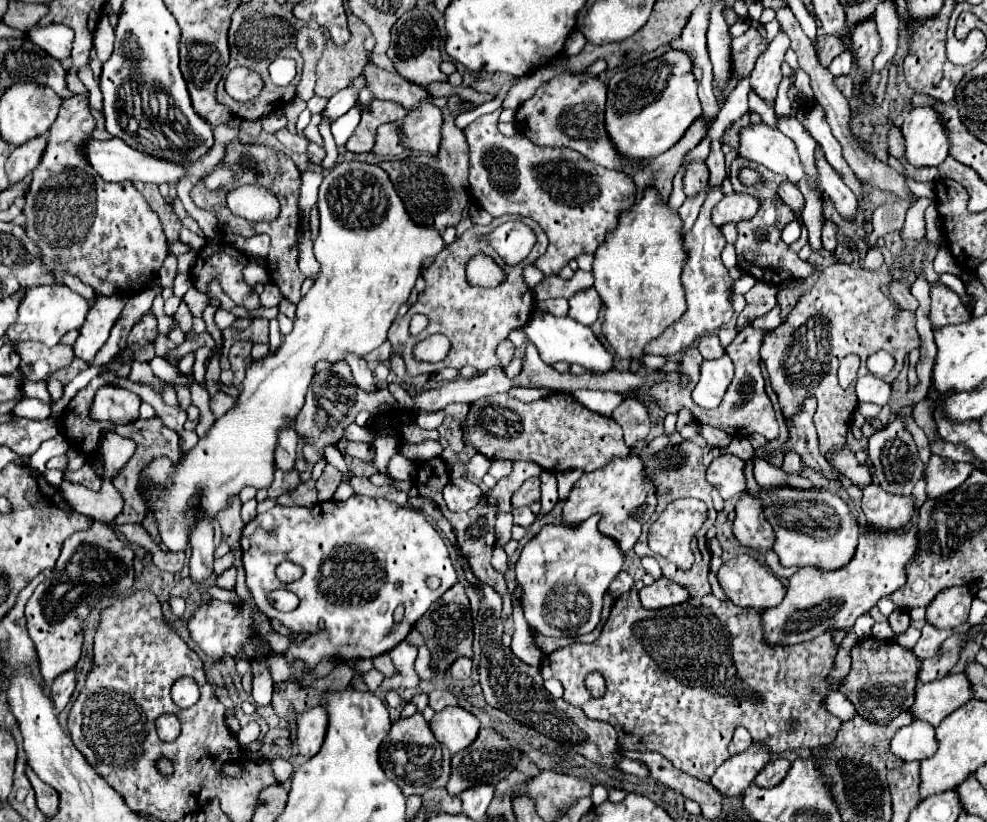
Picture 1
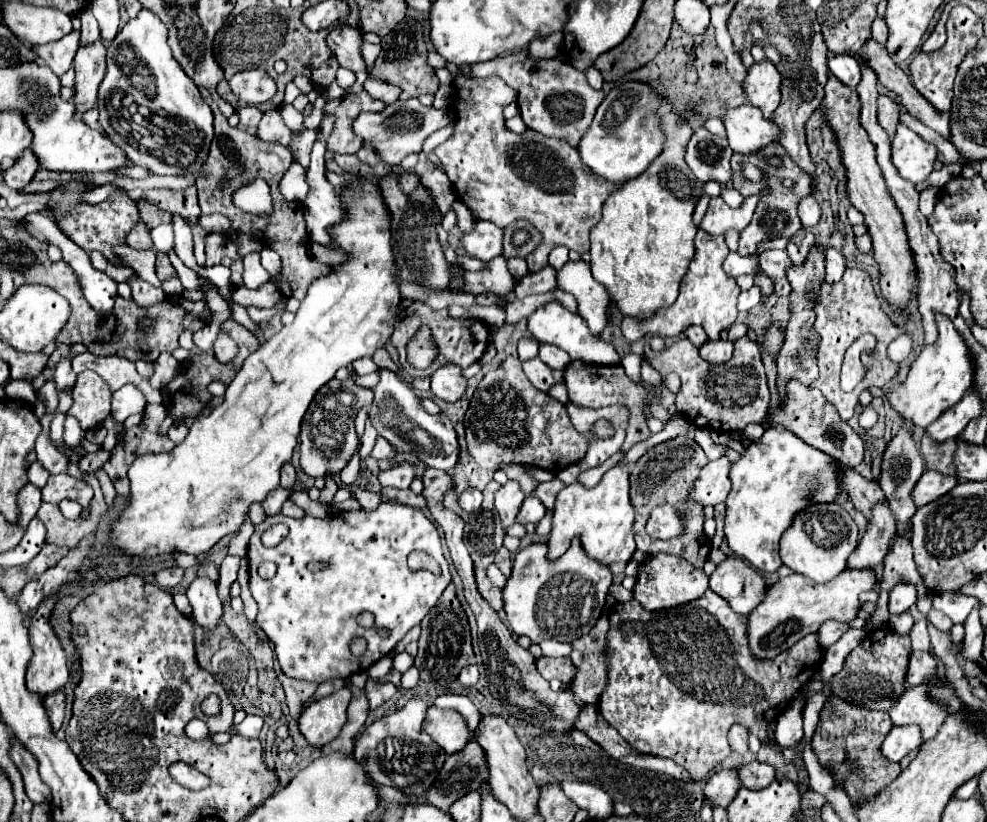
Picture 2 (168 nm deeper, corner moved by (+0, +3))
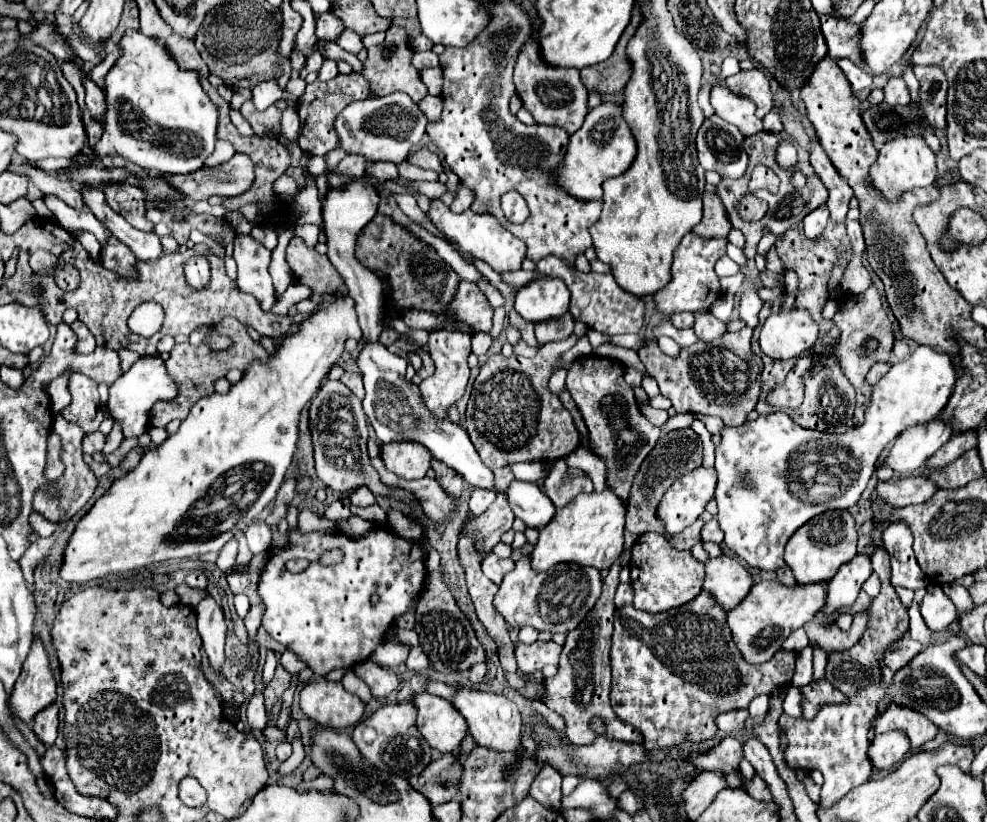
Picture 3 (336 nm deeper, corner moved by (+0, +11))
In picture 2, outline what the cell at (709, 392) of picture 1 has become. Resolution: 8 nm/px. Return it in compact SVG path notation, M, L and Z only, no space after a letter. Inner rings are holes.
M708 339L700 347L700 357L708 363L724 363L732 357L732 343L724 341L724 339L718 339L718 341Z

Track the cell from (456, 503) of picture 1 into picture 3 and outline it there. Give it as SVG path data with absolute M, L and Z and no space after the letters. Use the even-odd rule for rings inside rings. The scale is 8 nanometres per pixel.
M474 489L472 495L470 495L470 513L482 515L494 499L496 499L496 491L492 491L492 489Z

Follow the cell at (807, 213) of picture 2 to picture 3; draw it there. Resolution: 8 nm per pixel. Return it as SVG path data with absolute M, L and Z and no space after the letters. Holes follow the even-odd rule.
M820 205L820 207L816 207L814 211L810 211L810 213L804 217L804 221L802 221L806 235L808 235L810 239L818 237L818 235L822 233L822 229L826 227L826 221L828 221L828 209L826 209L826 205Z

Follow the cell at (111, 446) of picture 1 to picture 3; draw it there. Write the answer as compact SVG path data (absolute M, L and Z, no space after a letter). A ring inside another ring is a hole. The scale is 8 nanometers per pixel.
M160 355L154 357L140 357L114 385L110 385L110 399L108 409L112 411L112 417L122 423L124 437L140 437L146 431L148 413L152 405L160 399L174 399L176 397L176 385L168 377L164 361Z

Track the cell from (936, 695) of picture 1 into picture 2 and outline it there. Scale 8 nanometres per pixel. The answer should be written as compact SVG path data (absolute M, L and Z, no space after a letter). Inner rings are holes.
M922 685L902 693L888 713L894 725L918 725L922 729L922 741L932 739L946 719L946 711L928 697L928 687Z

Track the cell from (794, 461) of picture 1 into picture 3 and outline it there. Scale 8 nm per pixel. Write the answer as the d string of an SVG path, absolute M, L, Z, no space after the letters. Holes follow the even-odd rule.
M930 345L918 347L906 361L896 363L890 371L872 387L872 399L866 409L864 423L844 435L828 435L796 425L786 413L760 415L756 421L740 427L724 427L722 443L716 447L716 501L718 501L718 523L724 531L724 543L750 567L776 571L784 565L784 545L792 533L802 527L814 515L828 509L852 507L868 485L868 479L876 467L880 451L894 439L902 429L926 423L934 419L948 403L956 383L956 365L948 353L938 353Z

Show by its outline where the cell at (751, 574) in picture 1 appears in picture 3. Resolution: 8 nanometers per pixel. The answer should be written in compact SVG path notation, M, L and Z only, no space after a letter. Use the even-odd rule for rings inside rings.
M720 555L706 563L704 589L710 591L724 609L738 607L752 585L754 585L752 575L734 557Z

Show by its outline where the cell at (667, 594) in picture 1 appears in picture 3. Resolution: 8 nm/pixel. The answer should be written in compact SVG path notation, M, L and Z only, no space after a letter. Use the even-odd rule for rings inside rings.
M644 533L632 547L630 559L634 605L648 613L660 613L692 601L702 591L704 565L698 563L690 551L676 551L670 543L656 533Z

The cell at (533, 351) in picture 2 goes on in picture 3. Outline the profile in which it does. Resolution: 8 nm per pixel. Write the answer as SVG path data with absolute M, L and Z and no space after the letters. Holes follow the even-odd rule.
M566 315L562 319L554 319L554 321L544 321L534 325L536 329L536 339L540 345L550 343L550 341L562 341L572 333L574 327L574 319L572 315Z

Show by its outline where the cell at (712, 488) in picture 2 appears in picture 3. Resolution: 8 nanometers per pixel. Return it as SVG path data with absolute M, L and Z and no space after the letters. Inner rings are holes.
M698 467L682 475L662 497L658 515L670 535L692 525L706 509L716 491L716 469Z

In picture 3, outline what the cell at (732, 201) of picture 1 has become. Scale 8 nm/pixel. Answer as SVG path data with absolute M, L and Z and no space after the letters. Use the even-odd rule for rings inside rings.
M706 191L704 193L704 217L692 231L702 237L728 237L730 229L732 229L732 223L728 219L724 203L720 201L716 193Z

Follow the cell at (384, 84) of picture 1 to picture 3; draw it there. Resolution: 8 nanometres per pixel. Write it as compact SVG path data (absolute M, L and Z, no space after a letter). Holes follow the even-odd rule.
M322 13L316 23L316 37L324 41L336 41L344 29L346 27L340 17L336 17L334 13Z

